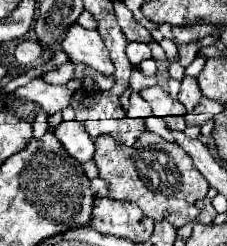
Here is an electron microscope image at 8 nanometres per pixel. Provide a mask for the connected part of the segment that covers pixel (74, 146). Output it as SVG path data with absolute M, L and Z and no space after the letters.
M62 121L54 129L54 135L74 159L80 159L80 163L86 163L94 157L94 143L80 121Z

